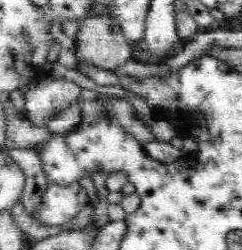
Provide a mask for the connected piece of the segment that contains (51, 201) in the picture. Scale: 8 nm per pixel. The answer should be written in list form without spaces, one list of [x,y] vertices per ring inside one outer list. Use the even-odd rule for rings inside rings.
[[[71,182],[71,185],[48,184],[47,191],[43,193],[41,209],[32,215],[45,227],[64,225],[90,203],[89,193],[79,182]]]

